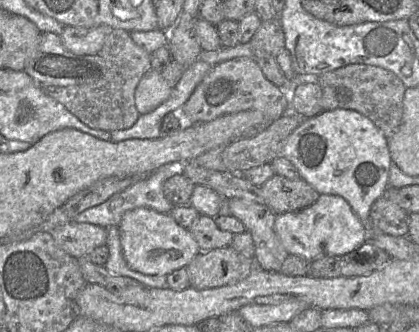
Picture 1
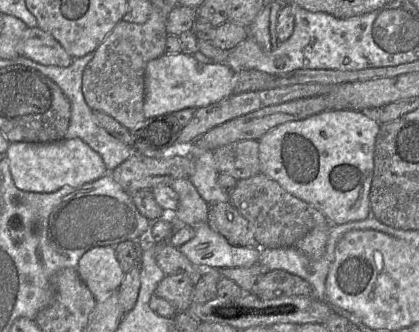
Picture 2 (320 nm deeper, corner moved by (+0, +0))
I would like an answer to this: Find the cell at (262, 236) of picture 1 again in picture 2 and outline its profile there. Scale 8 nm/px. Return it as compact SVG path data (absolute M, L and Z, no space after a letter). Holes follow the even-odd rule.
M204 151L194 155L195 171L190 177L201 197L208 204L229 202L230 195L218 184L219 170L213 151Z

